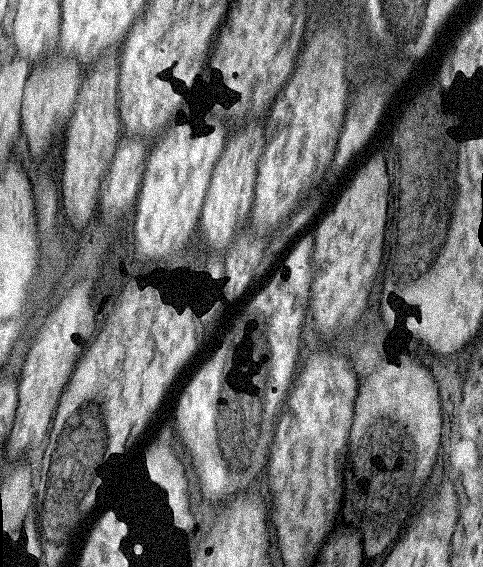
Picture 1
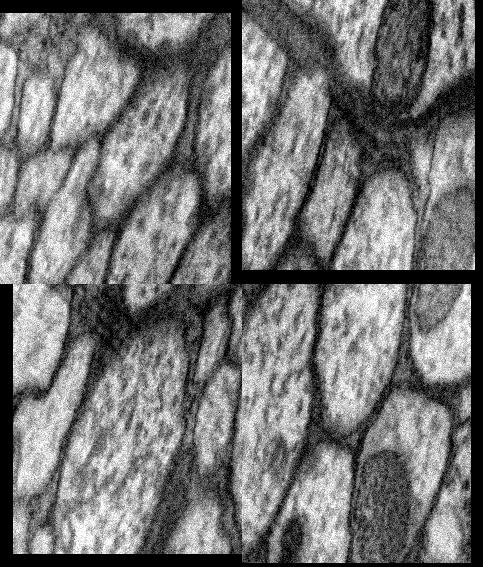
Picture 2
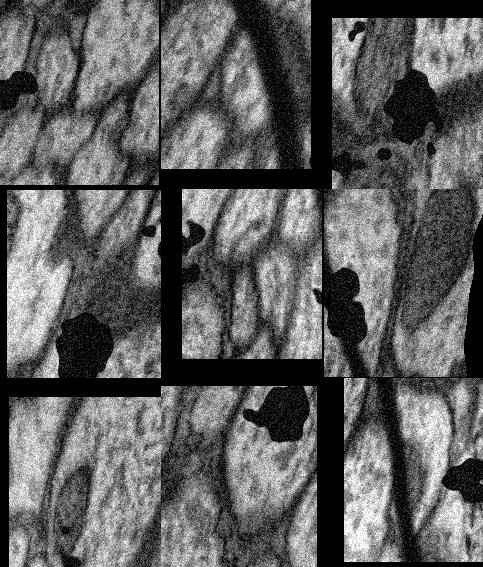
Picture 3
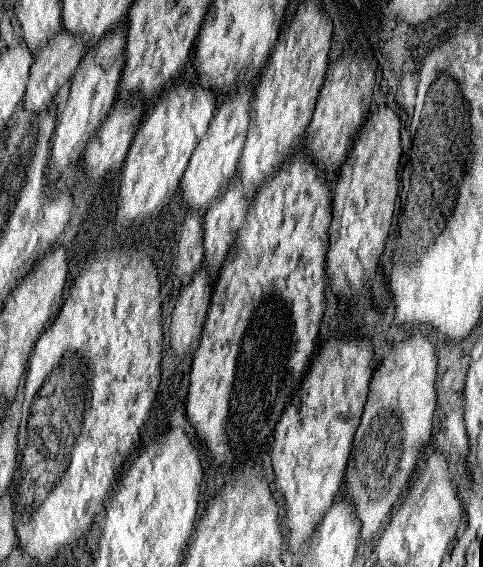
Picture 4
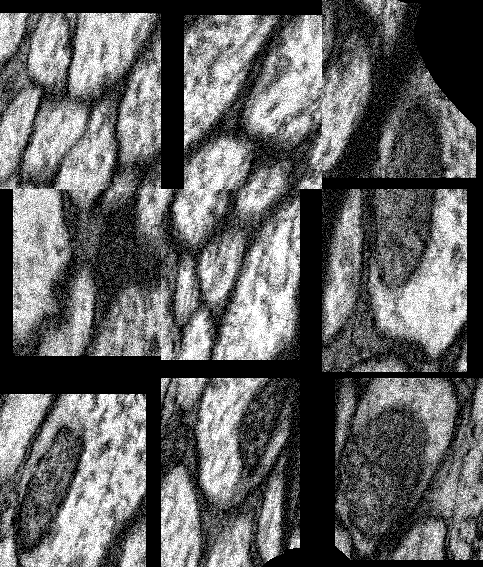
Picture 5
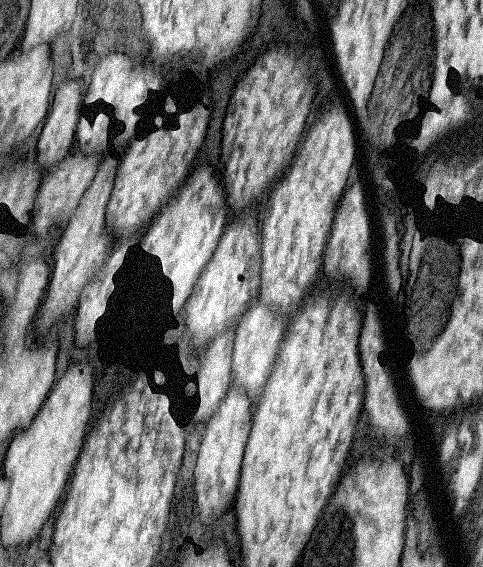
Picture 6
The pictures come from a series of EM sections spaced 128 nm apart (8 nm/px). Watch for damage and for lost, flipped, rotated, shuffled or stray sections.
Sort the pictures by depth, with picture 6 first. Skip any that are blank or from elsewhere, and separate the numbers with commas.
6, 2, 3, 5, 1, 4

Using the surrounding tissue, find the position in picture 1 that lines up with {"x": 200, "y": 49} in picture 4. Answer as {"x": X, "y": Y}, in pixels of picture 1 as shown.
{"x": 205, "y": 58}

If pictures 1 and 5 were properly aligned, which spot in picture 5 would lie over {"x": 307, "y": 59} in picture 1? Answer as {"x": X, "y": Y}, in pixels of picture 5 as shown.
{"x": 333, "y": 51}

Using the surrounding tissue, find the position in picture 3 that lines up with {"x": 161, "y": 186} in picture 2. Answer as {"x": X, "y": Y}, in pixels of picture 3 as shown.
{"x": 181, "y": 147}

